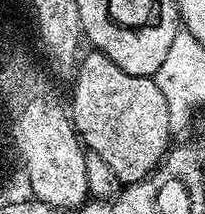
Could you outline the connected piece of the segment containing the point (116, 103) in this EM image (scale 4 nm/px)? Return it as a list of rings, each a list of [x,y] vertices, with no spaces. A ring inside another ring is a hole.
[[[89,50],[80,57],[75,69],[73,92],[71,91],[71,119],[82,145],[88,151],[99,154],[111,171],[115,173],[118,185],[134,184],[147,178],[157,169],[157,165],[165,159],[171,147],[171,135],[168,128],[167,101],[157,87],[154,77],[127,74],[127,70],[119,70],[111,58],[102,52]]]

